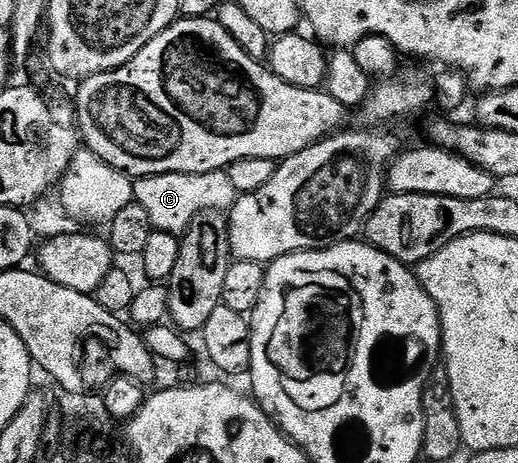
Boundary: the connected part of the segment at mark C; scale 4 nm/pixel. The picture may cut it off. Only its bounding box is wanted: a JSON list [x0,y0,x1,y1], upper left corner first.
[134,172,235,235]

